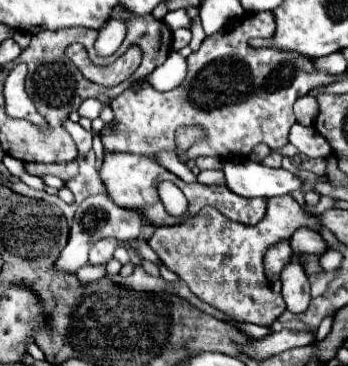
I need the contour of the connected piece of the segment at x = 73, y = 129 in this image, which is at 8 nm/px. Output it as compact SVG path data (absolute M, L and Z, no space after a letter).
M65 119L63 123L65 123L65 125L63 125L65 131L67 131L69 135L73 135L73 141L75 141L75 145L77 145L79 157L85 159L87 153L91 151L91 139L93 139L93 133L95 133L95 131L87 131L87 129L83 129L79 123L73 123L71 119Z

